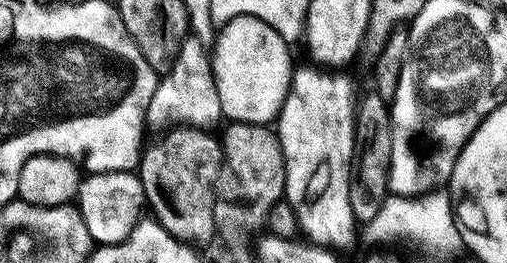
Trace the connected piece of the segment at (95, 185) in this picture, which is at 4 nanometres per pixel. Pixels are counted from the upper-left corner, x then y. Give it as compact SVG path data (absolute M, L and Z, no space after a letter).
M132 171L88 173L80 182L74 204L79 209L86 229L90 231L96 245L122 243L131 235L133 227L142 220L143 213L140 212L145 212L146 209L144 188L139 176Z

